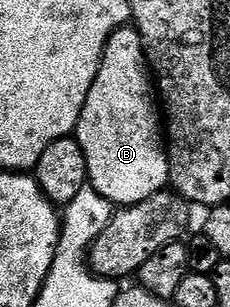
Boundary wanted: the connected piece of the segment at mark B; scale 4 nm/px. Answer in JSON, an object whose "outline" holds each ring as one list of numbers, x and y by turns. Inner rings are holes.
{"outline":[[134,27,117,29,107,40,97,71,97,79,93,79,93,87,85,99,85,107,81,111,73,136,85,155,90,188,98,191,105,199,109,199,112,206,136,205,149,199,154,193,162,193,168,188,171,168,167,162,165,137,161,132,161,113,157,108,153,73,147,63,147,53,143,50,143,36,139,34,138,29]]}

